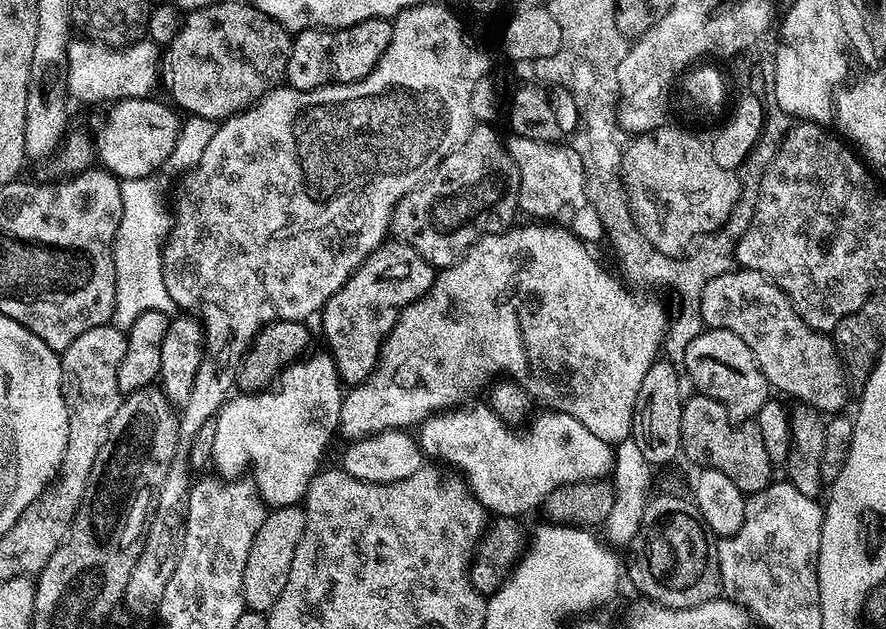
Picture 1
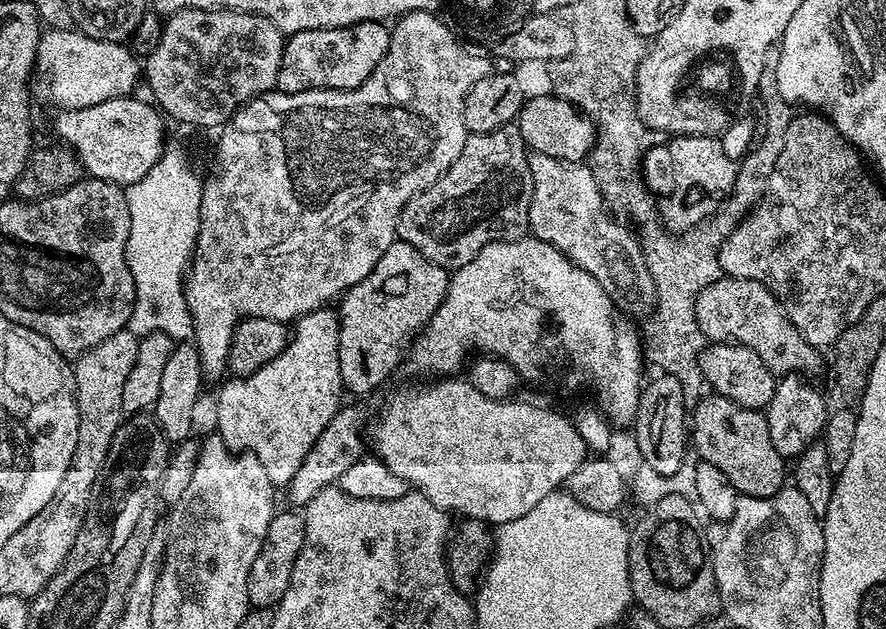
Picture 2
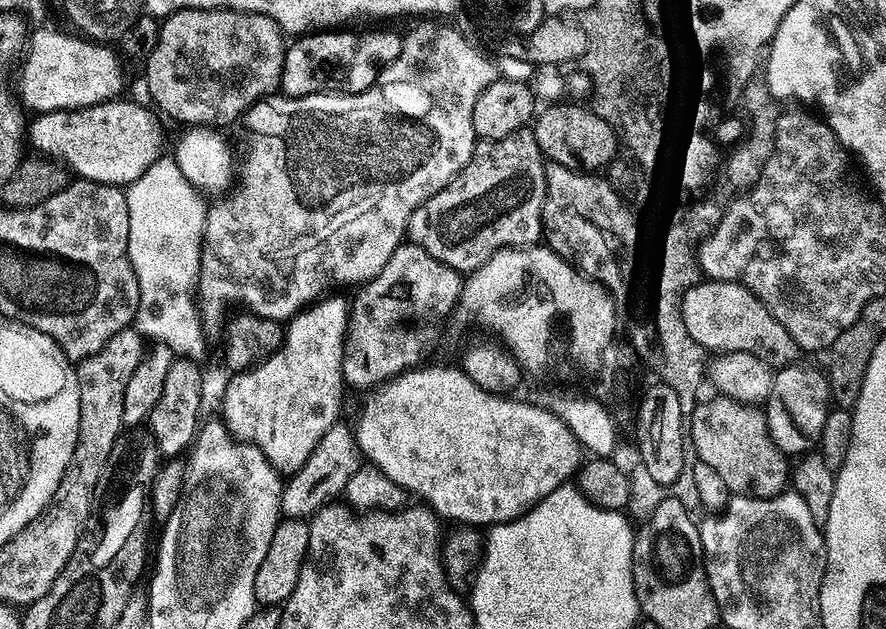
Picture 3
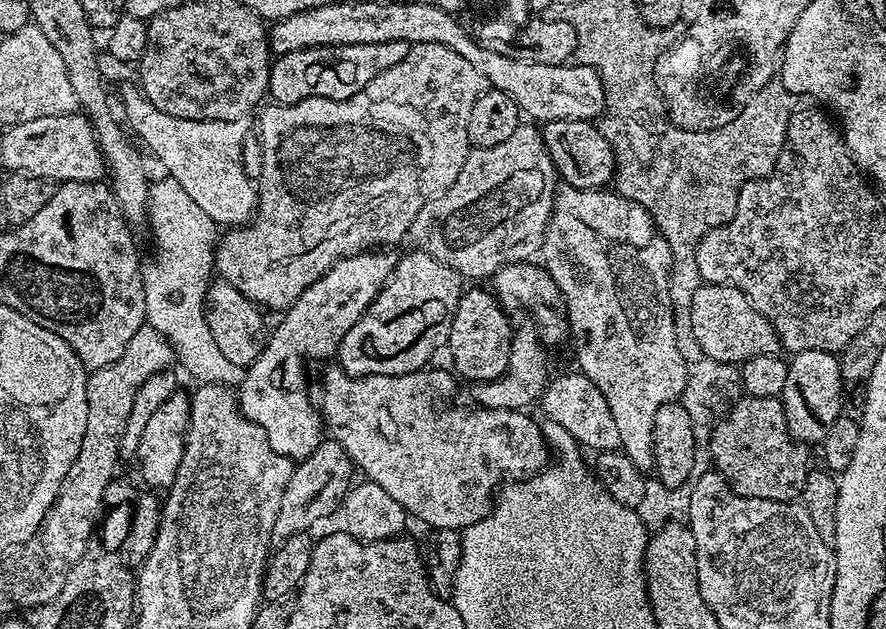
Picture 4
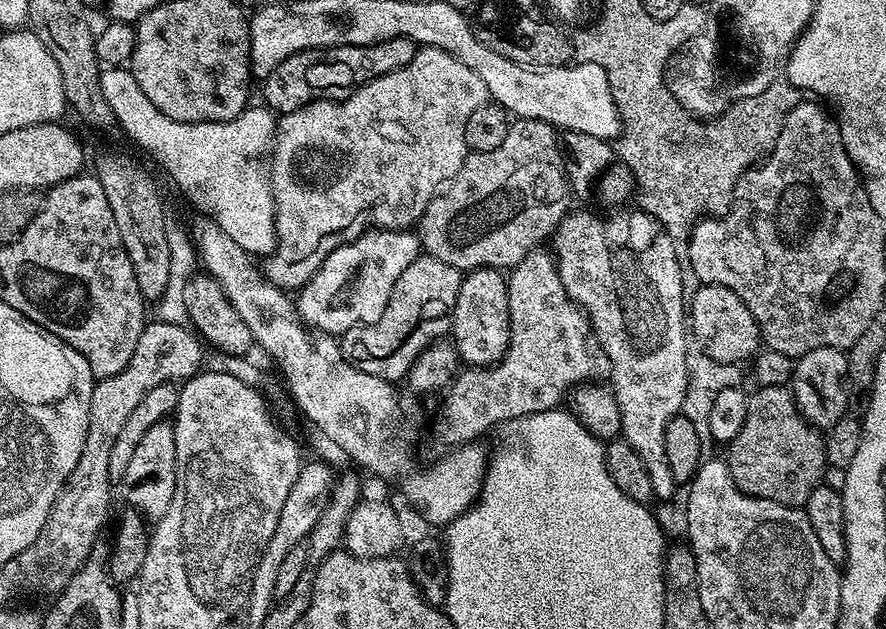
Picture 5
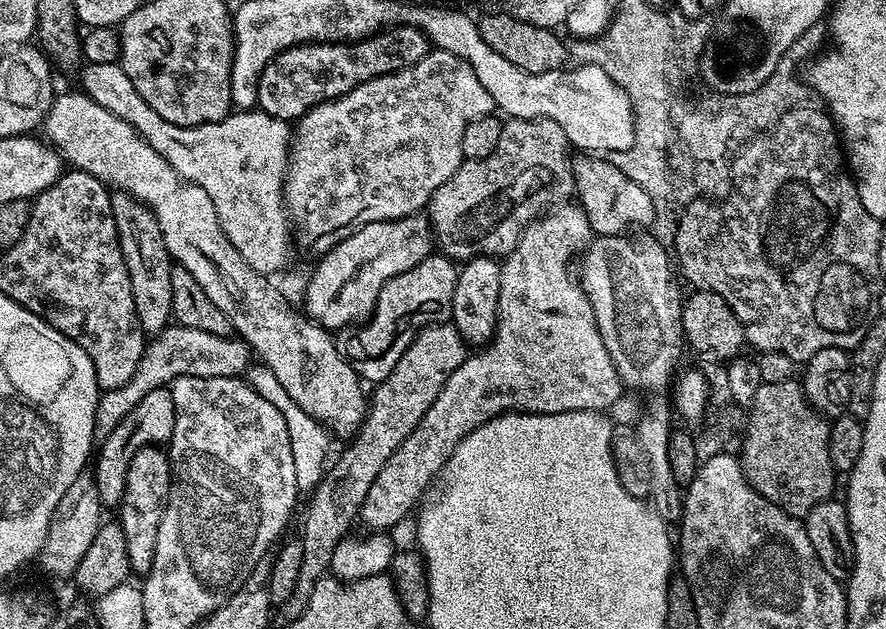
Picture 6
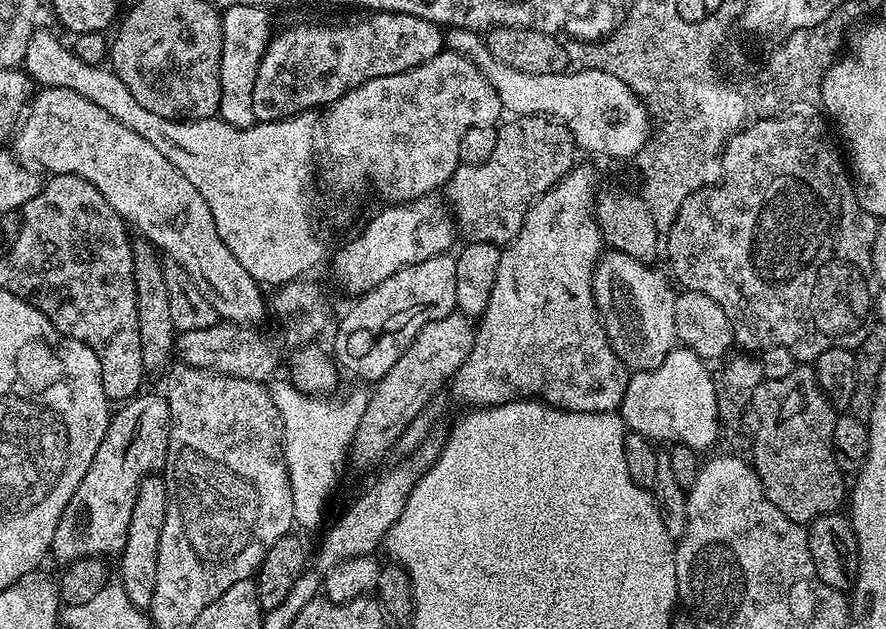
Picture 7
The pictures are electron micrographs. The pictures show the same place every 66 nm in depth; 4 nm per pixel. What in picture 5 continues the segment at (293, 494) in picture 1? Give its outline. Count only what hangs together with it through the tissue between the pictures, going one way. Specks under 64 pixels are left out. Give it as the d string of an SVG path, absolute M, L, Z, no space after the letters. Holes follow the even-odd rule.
M374 228L349 244L340 244L299 289L294 303L309 329L337 338L351 328L373 324L382 318L386 302L398 282L398 274L422 255L419 235L412 230Z

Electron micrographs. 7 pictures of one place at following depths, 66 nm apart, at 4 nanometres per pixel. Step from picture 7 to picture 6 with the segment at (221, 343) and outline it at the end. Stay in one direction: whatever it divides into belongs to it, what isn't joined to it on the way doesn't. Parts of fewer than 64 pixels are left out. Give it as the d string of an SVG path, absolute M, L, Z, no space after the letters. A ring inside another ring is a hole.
M172 322L162 331L153 335L145 343L144 353L138 362L138 370L126 386L118 386L108 391L101 391L98 410L96 411L96 435L103 438L150 394L150 390L158 390L171 385L173 380L183 376L198 378L222 378L223 376L243 377L253 363L254 353L245 340L235 334L219 336L206 330L194 330L190 326L182 326Z

